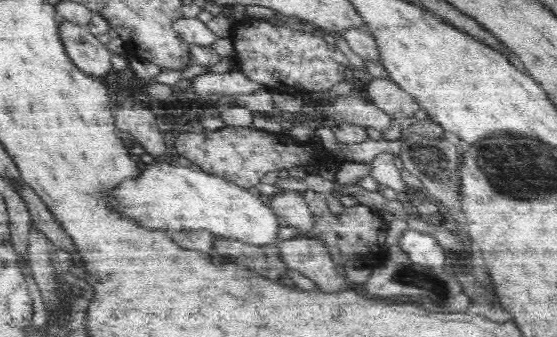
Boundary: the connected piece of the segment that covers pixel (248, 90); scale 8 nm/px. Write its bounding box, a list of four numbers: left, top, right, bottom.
[189,69,262,97]

